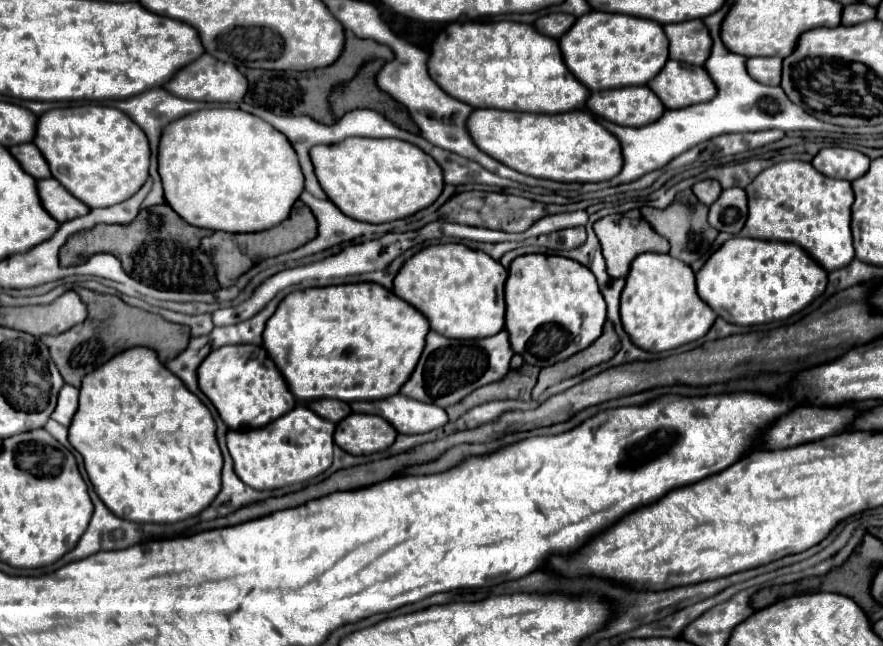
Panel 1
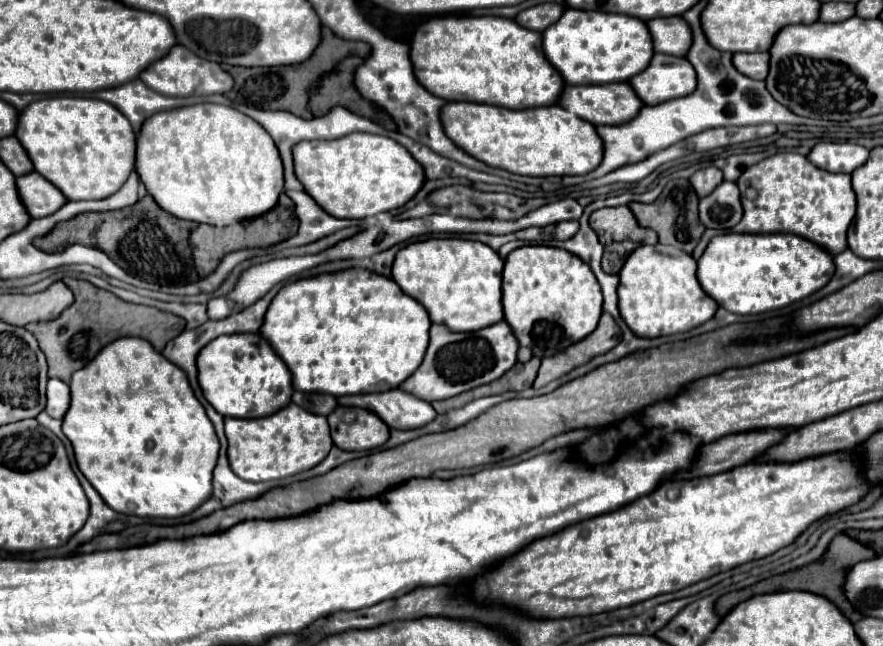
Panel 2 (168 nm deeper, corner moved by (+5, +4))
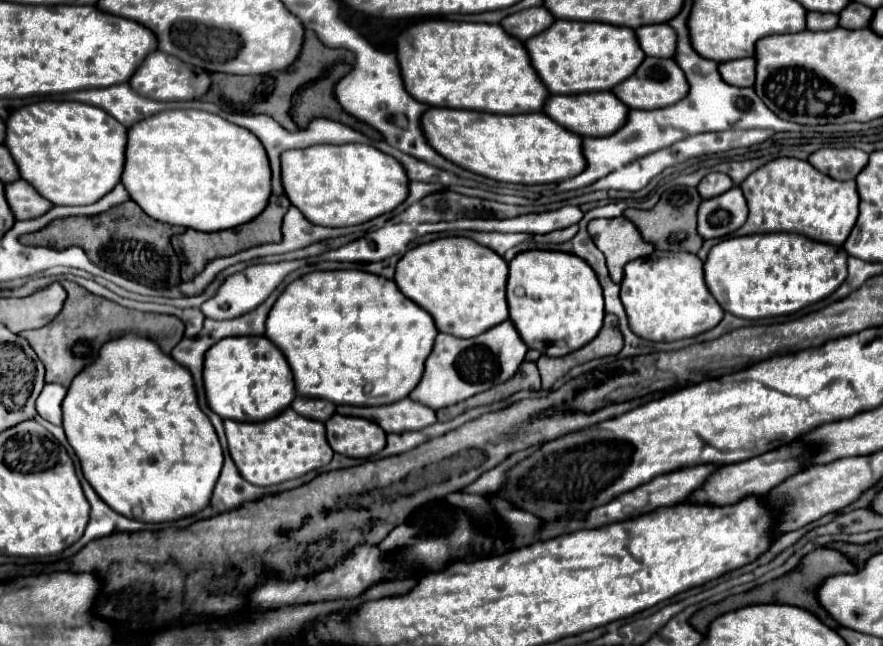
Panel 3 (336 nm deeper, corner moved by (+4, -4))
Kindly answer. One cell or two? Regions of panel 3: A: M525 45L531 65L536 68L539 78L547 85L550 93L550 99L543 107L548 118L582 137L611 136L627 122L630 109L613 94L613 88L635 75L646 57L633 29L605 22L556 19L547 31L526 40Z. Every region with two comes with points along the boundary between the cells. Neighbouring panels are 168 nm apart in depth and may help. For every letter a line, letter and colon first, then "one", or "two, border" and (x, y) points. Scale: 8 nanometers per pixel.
A: two, border (612, 91), (595, 90), (582, 93), (550, 95)

